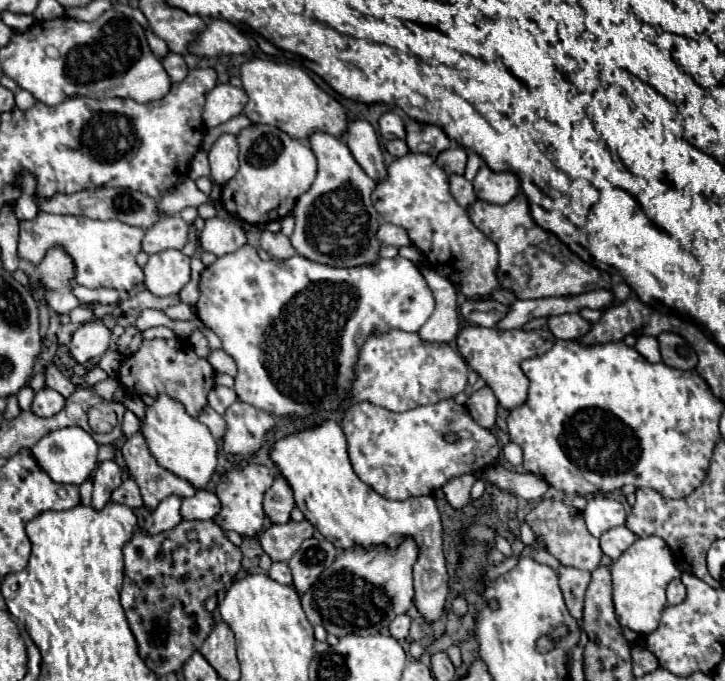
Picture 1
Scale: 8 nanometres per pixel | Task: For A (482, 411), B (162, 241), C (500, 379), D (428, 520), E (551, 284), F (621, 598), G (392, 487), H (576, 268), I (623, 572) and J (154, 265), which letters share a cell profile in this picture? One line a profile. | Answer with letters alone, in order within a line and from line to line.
A
B
C
D
E H
F I
G
J

